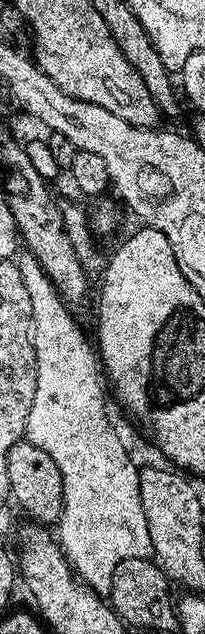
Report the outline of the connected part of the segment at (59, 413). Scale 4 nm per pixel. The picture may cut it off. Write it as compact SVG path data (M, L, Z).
M29 251L24 255L18 264L26 291L30 291L32 342L36 352L36 390L26 439L34 447L42 447L58 463L62 475L64 506L58 522L59 546L76 577L94 592L108 595L112 592L114 567L122 559L153 556L150 527L140 498L140 469L132 462L108 418L93 342L91 345L84 338L83 327L68 310L69 302L60 296L36 256Z

